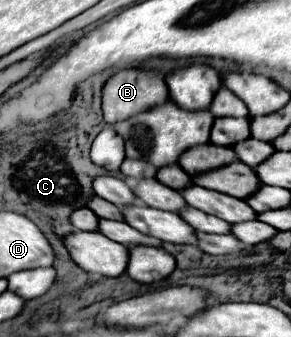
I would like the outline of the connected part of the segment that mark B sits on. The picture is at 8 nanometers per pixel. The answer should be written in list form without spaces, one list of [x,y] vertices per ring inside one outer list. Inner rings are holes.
[[[123,68],[123,70],[117,70],[103,84],[103,114],[105,114],[107,124],[125,120],[125,118],[129,118],[133,114],[139,114],[141,110],[147,110],[147,108],[153,108],[157,104],[163,104],[165,100],[169,100],[169,92],[167,92],[163,74],[155,72],[155,70]]]

